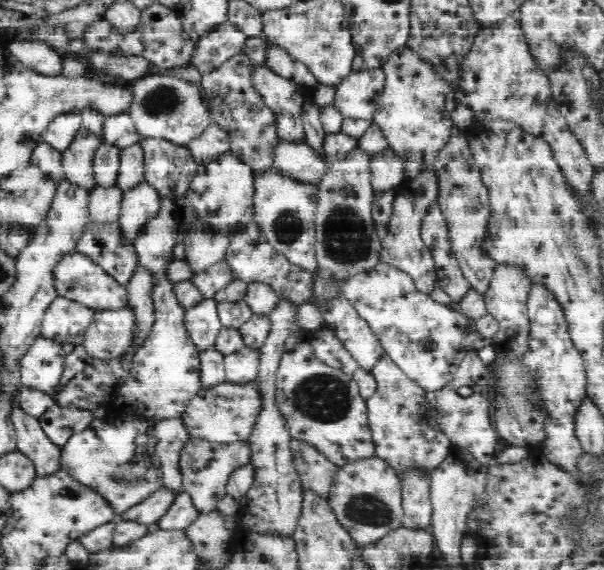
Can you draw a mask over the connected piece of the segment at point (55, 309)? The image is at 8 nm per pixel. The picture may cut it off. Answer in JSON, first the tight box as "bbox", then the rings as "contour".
{"bbox":[41,297,95,345],"contour":[[[56,297],[43,317],[41,337],[60,345],[83,345],[95,312],[75,301]]]}

